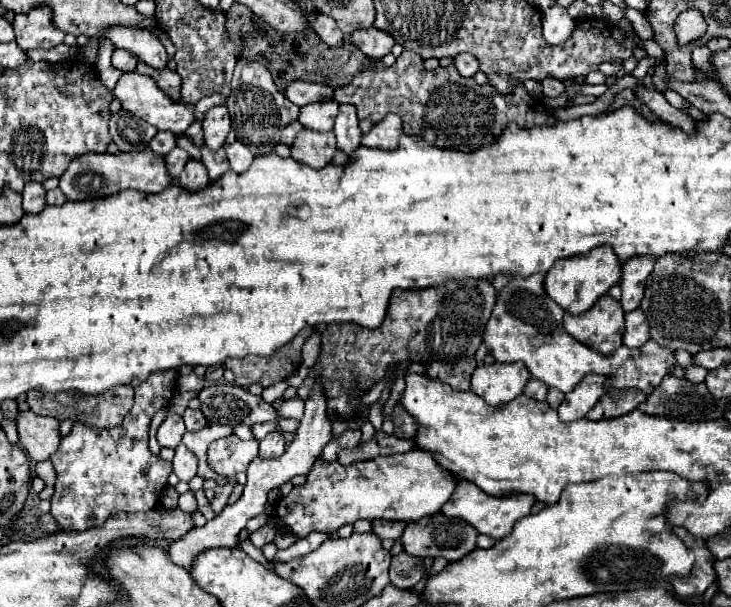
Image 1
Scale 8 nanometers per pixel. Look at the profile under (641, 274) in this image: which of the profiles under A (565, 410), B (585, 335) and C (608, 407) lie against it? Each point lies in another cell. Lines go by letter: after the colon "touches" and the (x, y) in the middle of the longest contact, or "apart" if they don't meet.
A: apart
B: touches (622, 306)
C: apart

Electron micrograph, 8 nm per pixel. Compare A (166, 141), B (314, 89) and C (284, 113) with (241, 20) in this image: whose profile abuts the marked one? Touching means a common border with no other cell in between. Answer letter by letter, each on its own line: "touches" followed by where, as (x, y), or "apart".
A: apart
B: touches (303, 80)
C: touches (265, 69)

